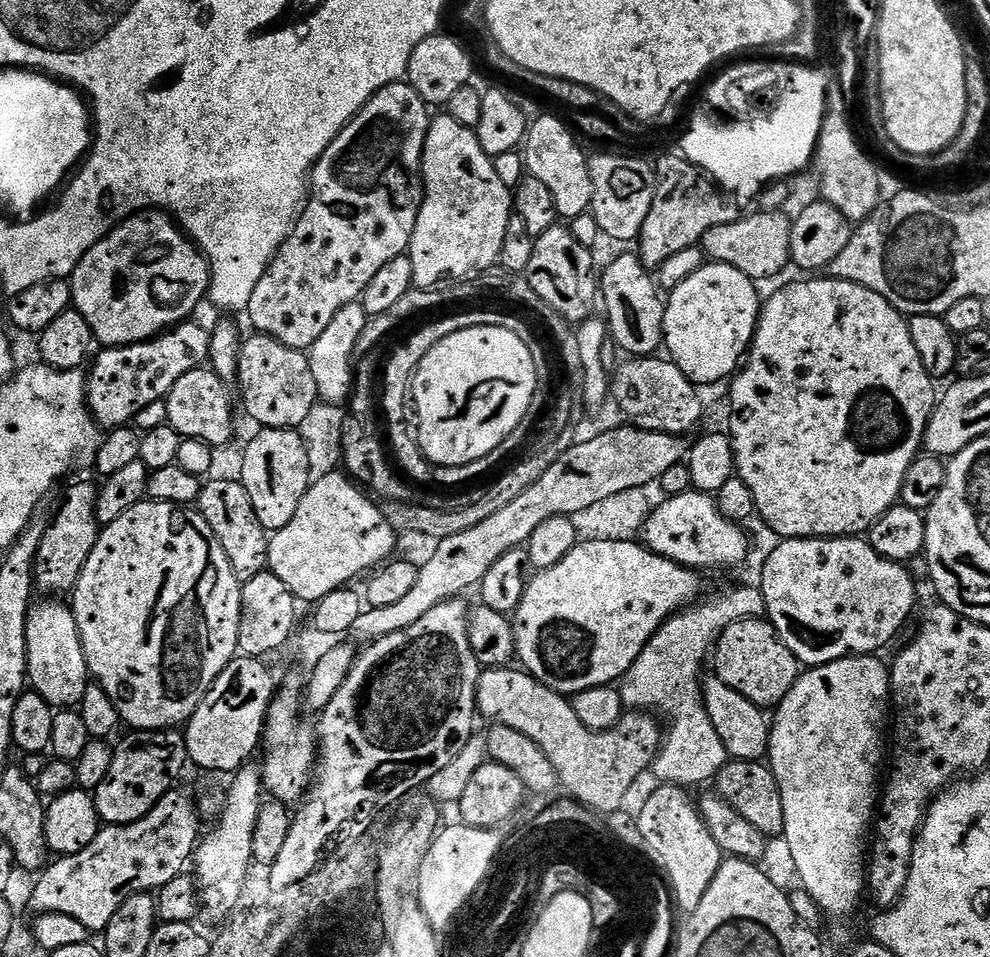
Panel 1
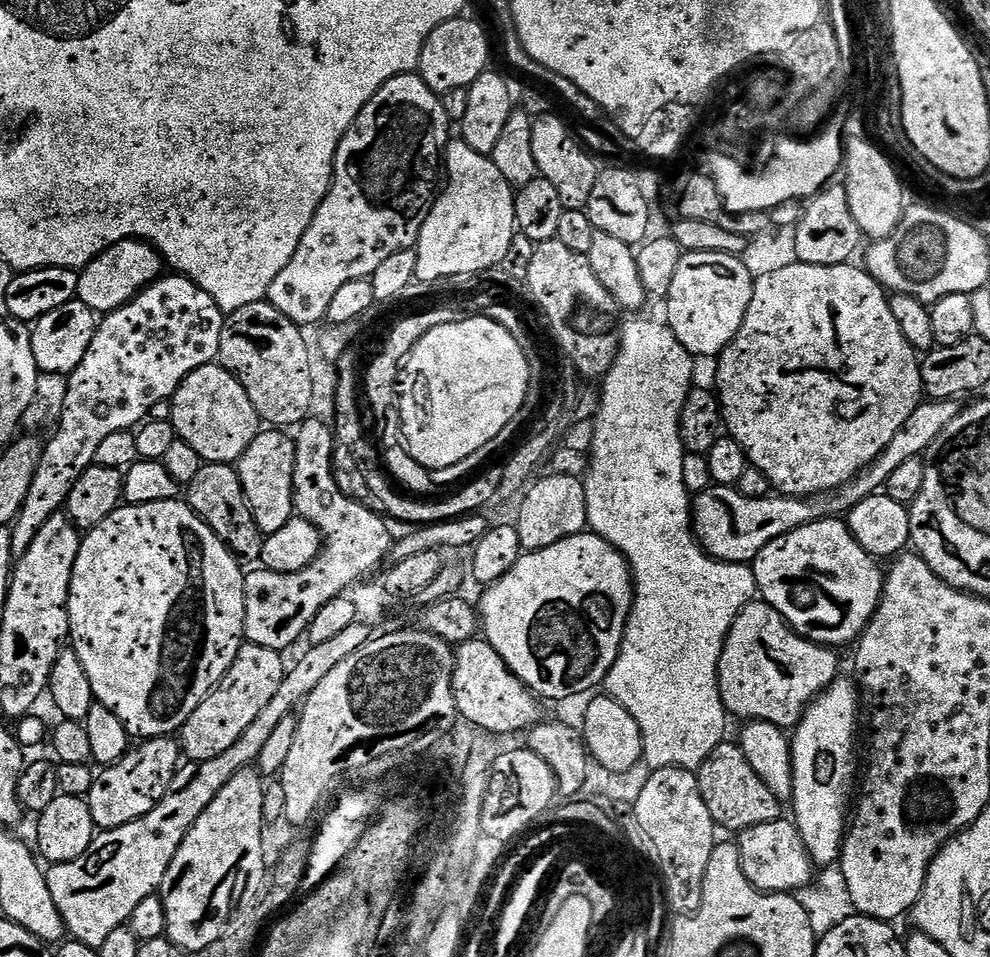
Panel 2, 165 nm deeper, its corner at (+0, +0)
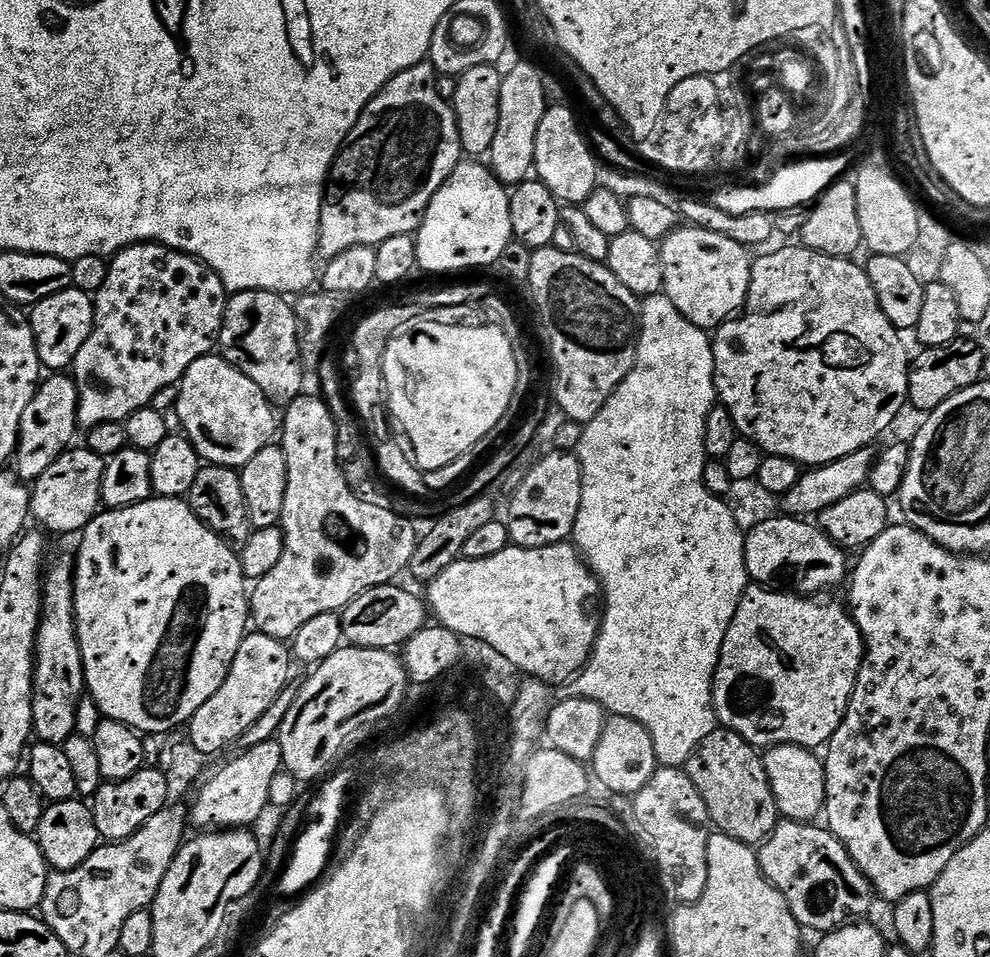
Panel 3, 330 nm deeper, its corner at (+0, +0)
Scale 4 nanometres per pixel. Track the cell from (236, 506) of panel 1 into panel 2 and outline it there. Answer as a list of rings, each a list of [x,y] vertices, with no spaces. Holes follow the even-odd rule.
[[[201,463],[198,474],[194,474],[194,482],[186,485],[186,503],[200,515],[206,526],[210,526],[210,530],[214,530],[214,534],[218,534],[220,541],[232,551],[237,560],[259,561],[263,557],[266,537],[254,522],[254,514],[242,490],[240,473],[233,465]]]

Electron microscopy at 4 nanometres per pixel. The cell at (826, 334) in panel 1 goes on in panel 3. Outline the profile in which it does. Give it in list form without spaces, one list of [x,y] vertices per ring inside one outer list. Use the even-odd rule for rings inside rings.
[[[803,246],[780,248],[777,252],[768,252],[760,257],[757,255],[752,261],[748,297],[744,300],[742,311],[731,320],[724,321],[711,337],[716,395],[719,403],[727,408],[737,433],[743,439],[757,444],[761,452],[778,458],[790,458],[805,469],[821,468],[823,464],[838,462],[838,458],[853,456],[858,450],[875,445],[875,440],[895,422],[896,415],[906,408],[910,352],[908,356],[903,342],[900,341],[903,340],[901,333],[897,332],[890,318],[882,314],[867,271],[861,265],[859,268],[856,262],[852,258],[827,256]]]

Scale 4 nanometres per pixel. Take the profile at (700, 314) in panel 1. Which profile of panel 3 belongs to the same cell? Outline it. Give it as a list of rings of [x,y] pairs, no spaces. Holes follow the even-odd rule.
[[[680,226],[663,237],[659,249],[664,275],[663,295],[668,296],[694,326],[715,330],[743,309],[753,261],[743,244],[710,230]]]

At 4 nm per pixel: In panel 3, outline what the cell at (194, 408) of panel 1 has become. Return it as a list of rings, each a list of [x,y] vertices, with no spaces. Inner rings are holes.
[[[219,354],[198,358],[198,362],[194,362],[190,370],[186,370],[178,385],[174,407],[174,415],[176,414],[181,426],[184,427],[181,428],[183,435],[188,437],[201,461],[237,470],[243,468],[246,462],[250,462],[250,458],[254,458],[258,450],[267,448],[273,443],[278,432],[278,416],[272,411],[274,405],[262,394],[262,390],[258,390],[258,386],[254,386],[254,382],[250,382],[246,374],[239,372]]]

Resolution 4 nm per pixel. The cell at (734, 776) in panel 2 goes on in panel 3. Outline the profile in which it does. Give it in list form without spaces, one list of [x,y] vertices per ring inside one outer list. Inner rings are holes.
[[[717,726],[710,738],[706,738],[706,742],[694,750],[688,759],[686,771],[702,802],[706,802],[715,831],[724,832],[743,844],[759,846],[780,823],[782,817],[770,778],[764,769],[764,757],[737,732]]]

